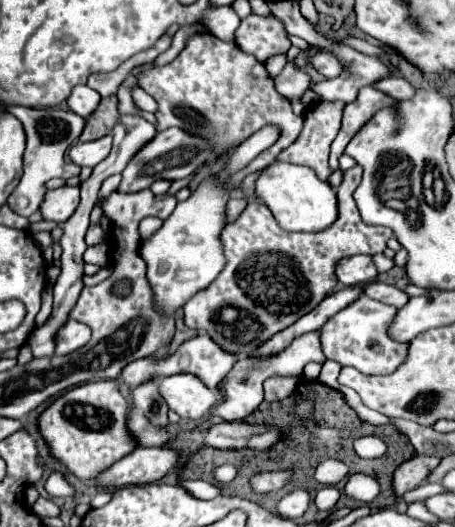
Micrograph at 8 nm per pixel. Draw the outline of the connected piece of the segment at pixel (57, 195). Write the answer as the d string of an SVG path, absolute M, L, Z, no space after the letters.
M64 185L60 189L48 191L46 199L40 207L40 213L44 215L46 221L56 221L56 223L64 223L78 207L80 201L80 189L78 187L70 187Z

